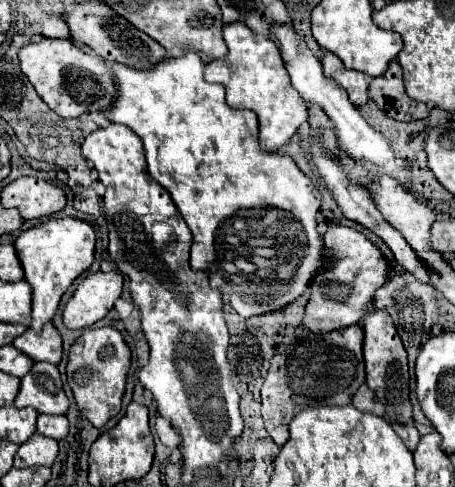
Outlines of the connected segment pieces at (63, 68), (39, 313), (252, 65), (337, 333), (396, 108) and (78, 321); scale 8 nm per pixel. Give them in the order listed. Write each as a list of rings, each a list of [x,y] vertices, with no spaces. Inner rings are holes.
[[[46,38],[32,42],[20,52],[20,68],[34,84],[40,98],[62,118],[76,118],[88,112],[104,112],[112,108],[116,100],[116,82],[112,70],[98,56],[84,54],[72,44],[72,40]]]
[[[52,218],[40,226],[24,230],[14,242],[26,280],[34,290],[32,296],[32,330],[40,332],[40,328],[52,320],[56,308],[60,304],[62,294],[70,288],[70,284],[92,266],[94,262],[94,246],[96,232],[94,228],[76,218]]]
[[[230,22],[224,24],[224,40],[228,44],[228,54],[204,66],[204,80],[218,82],[226,88],[226,104],[230,108],[254,110],[260,120],[262,150],[278,150],[294,136],[300,124],[308,120],[306,102],[292,88],[280,50],[270,38],[254,34],[242,22]]]
[[[352,324],[326,334],[308,334],[294,340],[282,354],[272,358],[272,366],[262,386],[262,418],[270,438],[284,446],[288,424],[306,406],[346,406],[356,390],[366,382],[364,372],[364,328]]]
[[[392,60],[382,76],[370,80],[370,98],[378,104],[382,112],[400,122],[420,120],[430,114],[426,104],[410,100],[408,94],[404,92],[402,68],[398,60]]]
[[[94,272],[80,282],[64,308],[64,324],[72,330],[102,320],[120,298],[124,278],[120,272]]]

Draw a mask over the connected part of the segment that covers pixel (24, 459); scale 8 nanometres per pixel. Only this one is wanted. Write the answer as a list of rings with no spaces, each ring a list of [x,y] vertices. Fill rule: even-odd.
[[[32,434],[14,456],[14,468],[30,468],[30,466],[50,466],[58,456],[58,442],[46,438],[42,434]]]

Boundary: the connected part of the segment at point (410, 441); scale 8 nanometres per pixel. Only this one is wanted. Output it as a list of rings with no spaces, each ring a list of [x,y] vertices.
[[[408,424],[408,426],[394,426],[394,430],[396,430],[396,434],[402,438],[402,442],[406,444],[406,448],[408,448],[410,452],[414,452],[416,446],[418,446],[418,440],[420,440],[418,430],[416,430],[412,424]]]

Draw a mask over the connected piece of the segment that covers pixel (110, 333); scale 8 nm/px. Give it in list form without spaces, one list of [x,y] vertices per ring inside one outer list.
[[[112,326],[84,330],[84,334],[70,348],[68,384],[82,416],[88,418],[96,428],[102,428],[120,412],[120,402],[126,390],[126,376],[130,370],[130,358],[132,352],[124,336]]]

